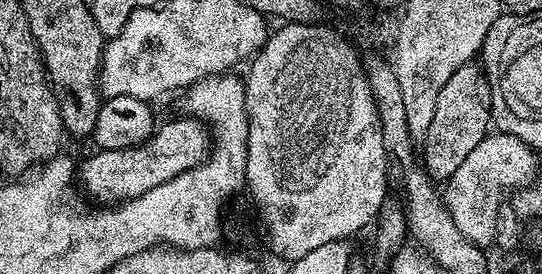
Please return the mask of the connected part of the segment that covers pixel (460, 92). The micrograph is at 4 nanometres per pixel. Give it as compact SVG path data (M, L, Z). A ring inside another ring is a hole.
M478 62L461 65L437 96L437 109L433 109L433 121L426 135L422 136L423 163L428 175L436 181L446 181L457 173L461 161L477 149L477 145L489 133L492 126L491 91L487 88L487 76Z

